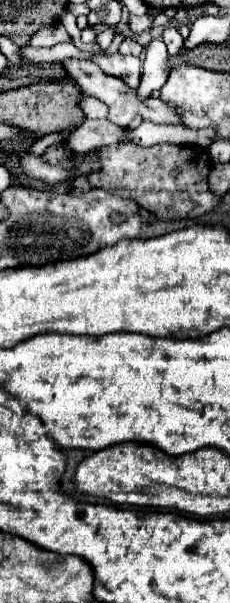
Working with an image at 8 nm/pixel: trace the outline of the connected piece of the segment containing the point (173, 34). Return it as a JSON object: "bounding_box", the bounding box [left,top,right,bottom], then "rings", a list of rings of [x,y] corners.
{"bounding_box":[162,29,184,55],"rings":[[[166,29],[164,35],[162,35],[162,39],[164,39],[166,47],[168,47],[168,55],[176,55],[176,53],[180,53],[182,47],[184,47],[184,39],[182,39],[182,35],[178,33],[178,29]]]}

